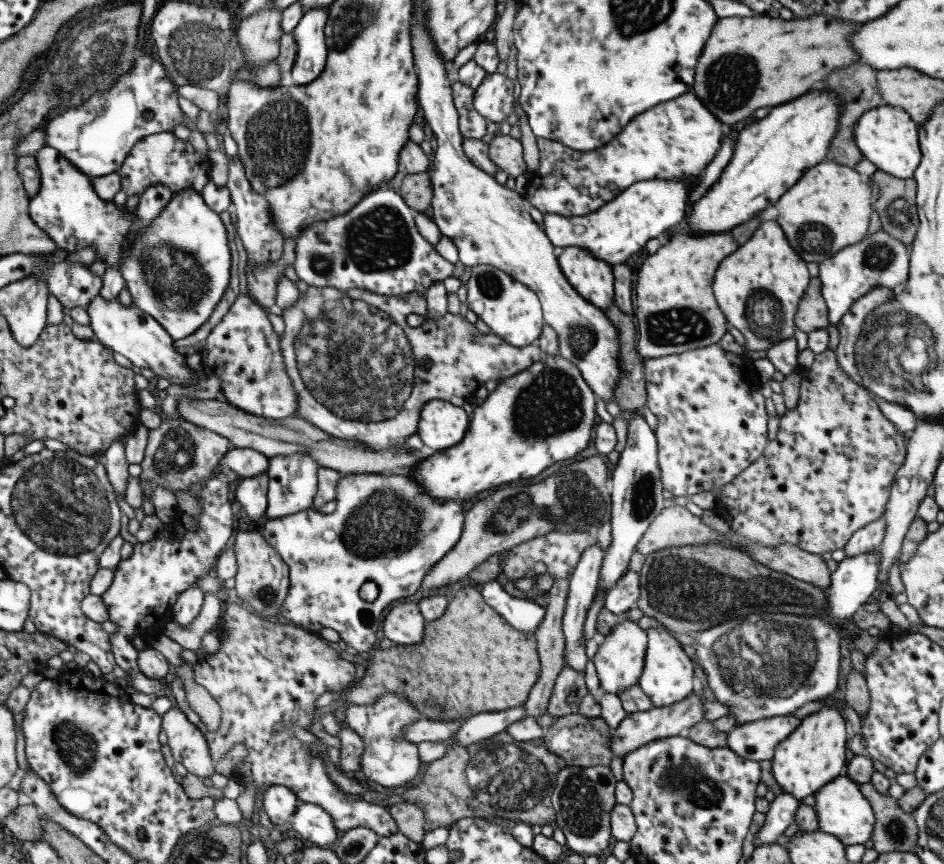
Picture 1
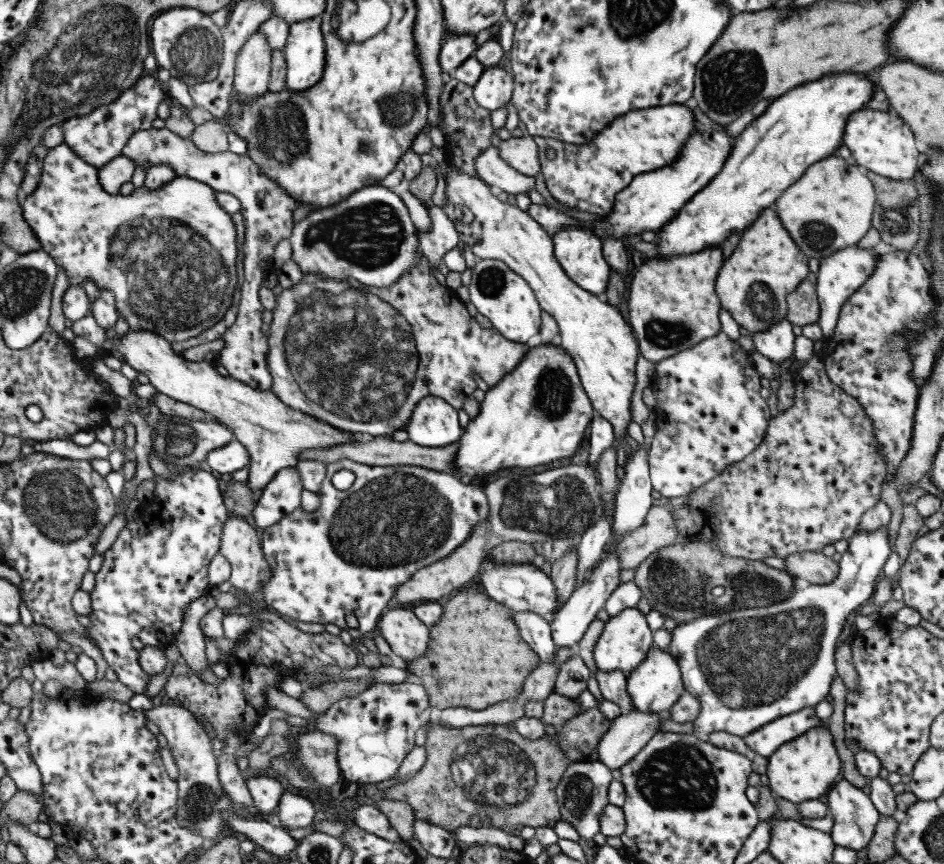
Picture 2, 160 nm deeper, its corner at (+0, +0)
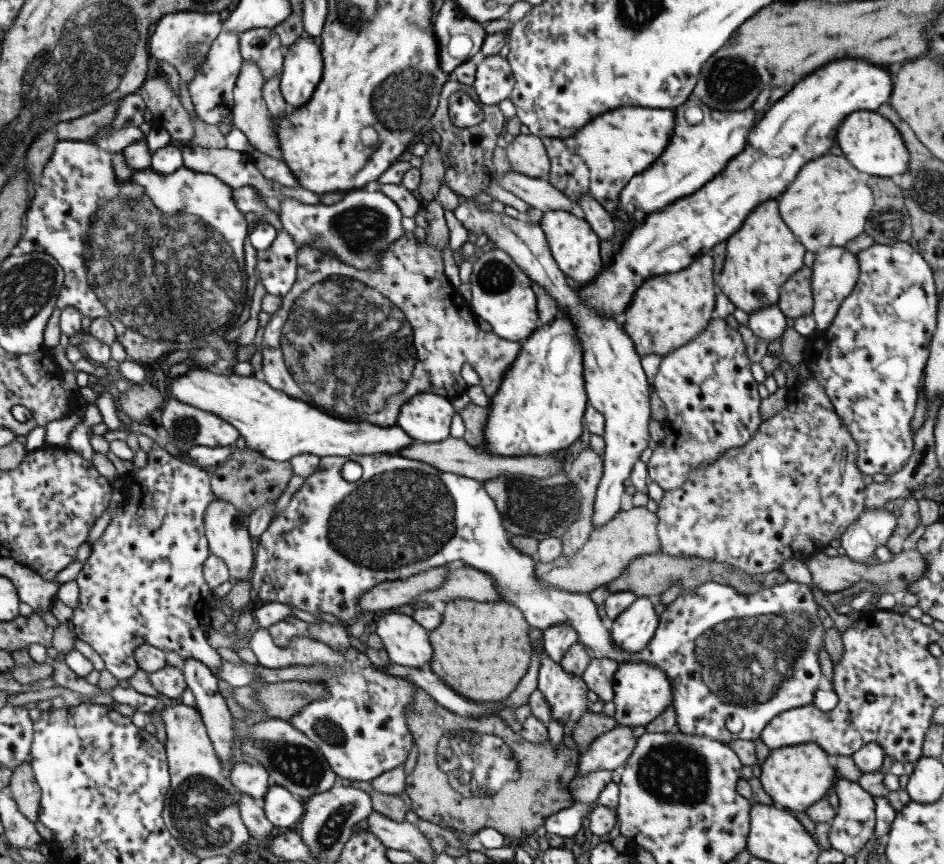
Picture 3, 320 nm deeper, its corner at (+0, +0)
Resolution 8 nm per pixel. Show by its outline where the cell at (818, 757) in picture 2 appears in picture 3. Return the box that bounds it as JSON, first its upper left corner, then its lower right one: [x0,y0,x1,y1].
[758,742,836,812]

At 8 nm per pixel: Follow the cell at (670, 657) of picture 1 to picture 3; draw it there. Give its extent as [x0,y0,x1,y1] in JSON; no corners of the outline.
[612,662,672,726]

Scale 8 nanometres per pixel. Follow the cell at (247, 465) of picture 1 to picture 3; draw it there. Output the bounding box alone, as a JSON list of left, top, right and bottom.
[69,444,231,683]

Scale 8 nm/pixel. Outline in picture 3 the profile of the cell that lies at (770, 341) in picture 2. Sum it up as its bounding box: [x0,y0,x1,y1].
[746,304,787,344]

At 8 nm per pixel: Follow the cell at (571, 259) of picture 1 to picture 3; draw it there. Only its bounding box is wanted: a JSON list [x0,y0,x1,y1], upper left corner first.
[538,210,603,284]

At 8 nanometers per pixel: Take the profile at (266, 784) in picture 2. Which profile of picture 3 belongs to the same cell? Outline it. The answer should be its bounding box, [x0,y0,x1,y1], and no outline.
[229,761,269,800]

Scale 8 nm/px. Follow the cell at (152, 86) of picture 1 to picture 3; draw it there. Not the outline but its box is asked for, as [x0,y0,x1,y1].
[87,92,147,144]

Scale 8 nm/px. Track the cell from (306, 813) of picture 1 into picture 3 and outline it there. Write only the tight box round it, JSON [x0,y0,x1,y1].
[263,785,303,830]

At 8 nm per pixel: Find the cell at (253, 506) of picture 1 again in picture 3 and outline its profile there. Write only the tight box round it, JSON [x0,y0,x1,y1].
[169,370,416,462]

